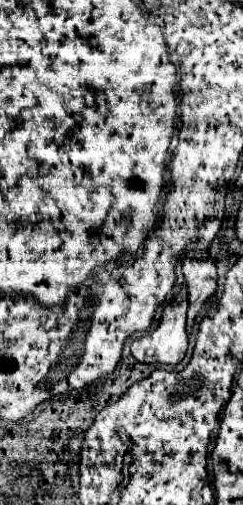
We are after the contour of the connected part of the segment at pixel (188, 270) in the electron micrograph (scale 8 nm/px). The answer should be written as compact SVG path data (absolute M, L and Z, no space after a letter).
M185 260L183 276L189 288L189 310L187 310L187 332L193 330L197 312L205 300L217 290L217 268L213 260Z

